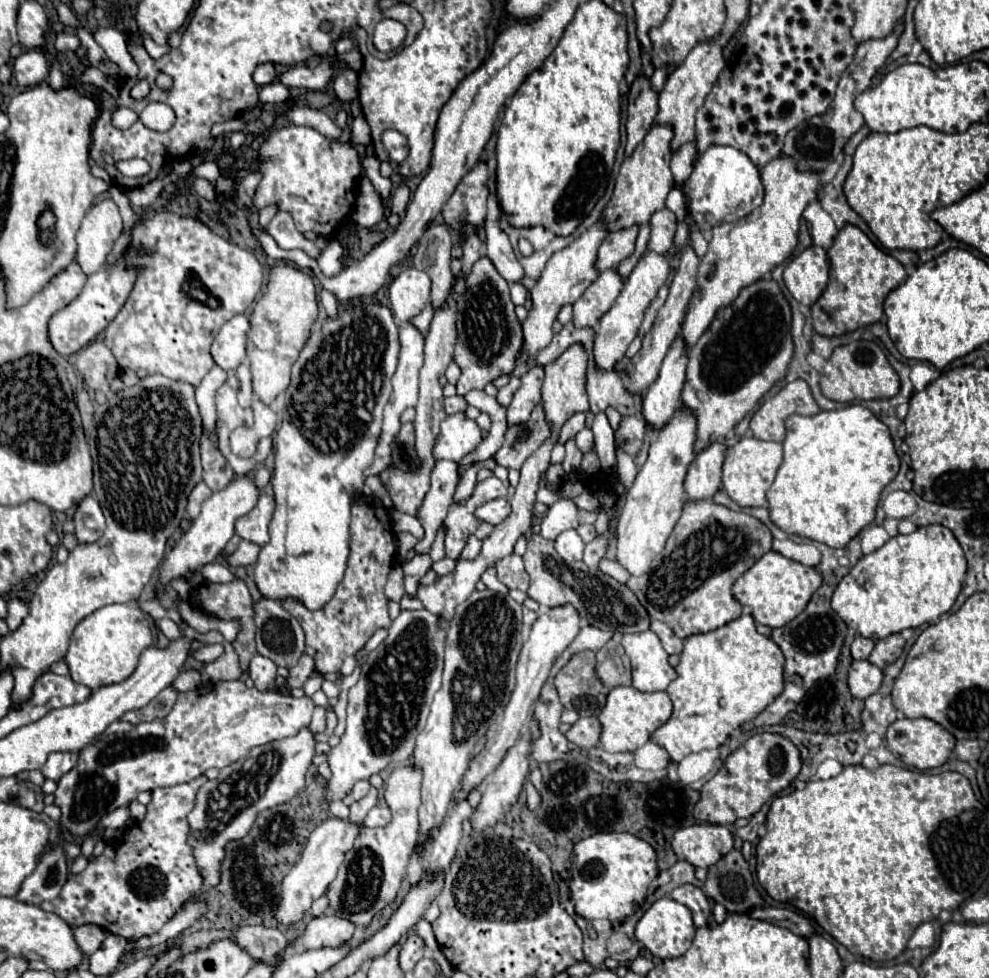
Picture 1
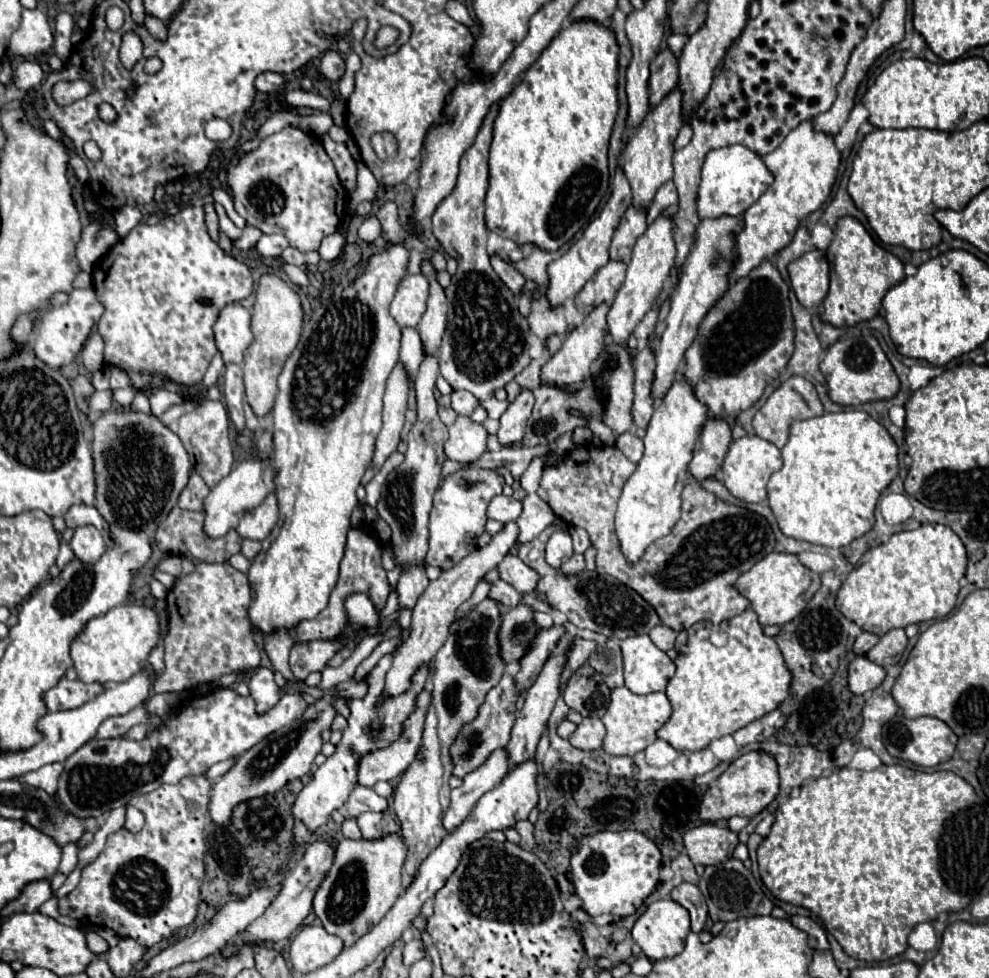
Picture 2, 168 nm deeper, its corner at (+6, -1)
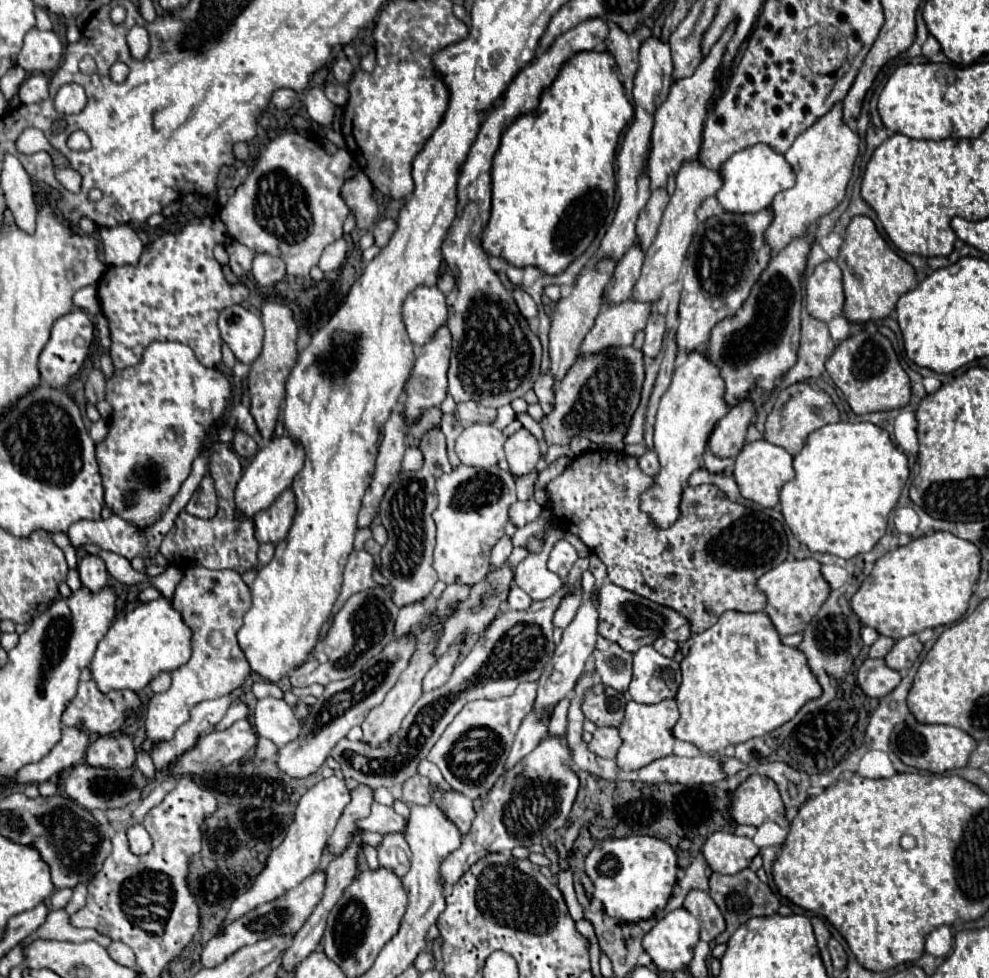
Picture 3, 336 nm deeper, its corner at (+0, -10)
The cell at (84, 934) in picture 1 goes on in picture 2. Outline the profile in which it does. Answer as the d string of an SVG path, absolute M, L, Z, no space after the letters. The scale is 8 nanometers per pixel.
M88 932L88 934L86 934L86 940L88 940L90 950L96 952L96 954L106 954L106 952L110 950L108 942L106 942L102 936L98 936L96 932Z

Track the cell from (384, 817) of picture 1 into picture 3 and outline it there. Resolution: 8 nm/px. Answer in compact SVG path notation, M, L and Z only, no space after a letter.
M402 833L382 835L382 841L376 847L376 851L378 851L378 861L382 867L394 869L394 873L398 873L400 877L406 875L410 867L410 847Z

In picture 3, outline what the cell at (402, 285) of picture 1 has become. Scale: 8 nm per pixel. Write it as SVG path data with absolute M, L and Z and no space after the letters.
M438 287L414 289L402 307L402 319L406 331L416 345L424 345L436 333L438 327L446 325L446 301Z

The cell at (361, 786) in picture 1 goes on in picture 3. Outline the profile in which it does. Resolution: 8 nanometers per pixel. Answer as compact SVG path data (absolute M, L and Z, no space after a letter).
M374 801L370 815L364 819L358 819L356 827L364 829L364 831L376 831L376 833L394 833L394 831L404 833L406 819L402 815L398 815L392 807Z

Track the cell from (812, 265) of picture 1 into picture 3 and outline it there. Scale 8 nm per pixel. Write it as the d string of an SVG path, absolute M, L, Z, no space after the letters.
M824 261L806 279L806 309L812 317L828 323L832 317L842 315L842 307L842 271L836 261Z

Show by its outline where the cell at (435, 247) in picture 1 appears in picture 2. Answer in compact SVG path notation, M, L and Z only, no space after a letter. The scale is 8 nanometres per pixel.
M422 262L422 274L430 280L430 298L428 298L428 308L418 324L418 332L422 338L424 354L434 356L440 348L440 340L446 330L448 304L446 304L446 296L444 296L442 286L434 278L434 268L430 262Z

